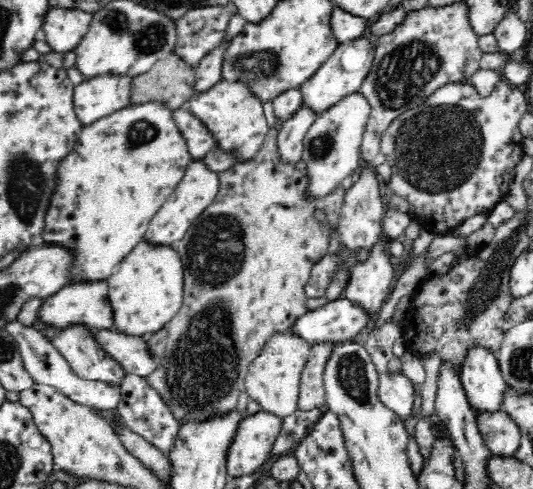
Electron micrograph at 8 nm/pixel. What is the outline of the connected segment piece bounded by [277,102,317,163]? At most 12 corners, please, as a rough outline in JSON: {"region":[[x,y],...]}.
{"region":[[304,102],[282,123],[277,138],[284,161],[302,159],[304,138],[317,118]]}

